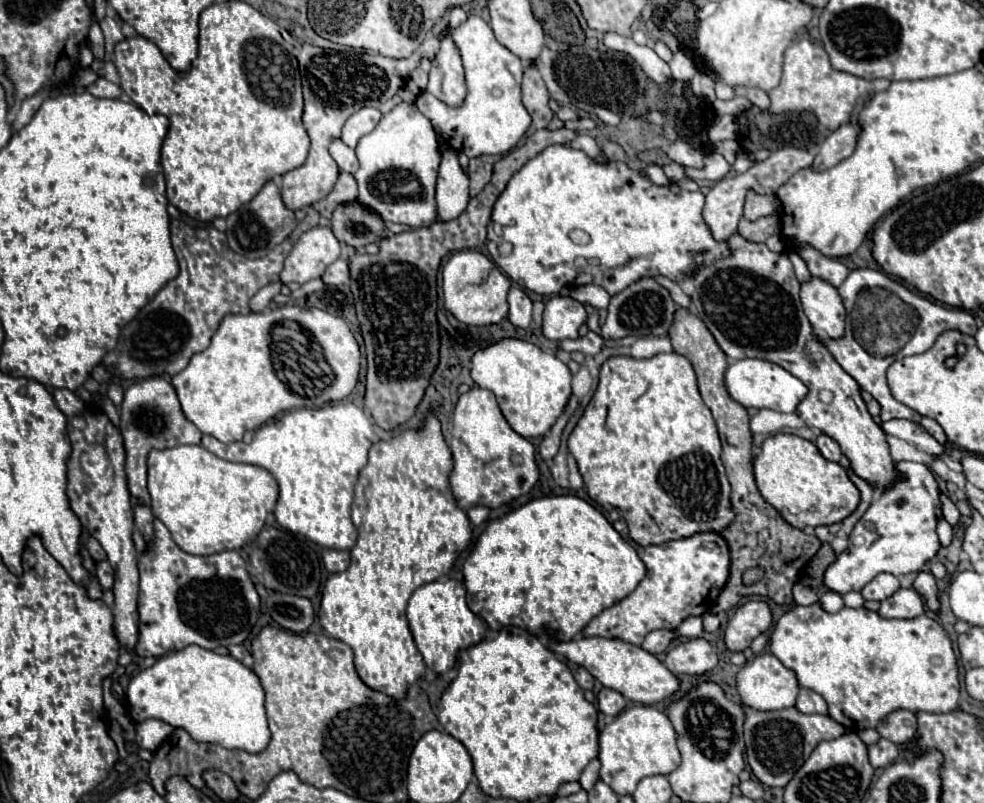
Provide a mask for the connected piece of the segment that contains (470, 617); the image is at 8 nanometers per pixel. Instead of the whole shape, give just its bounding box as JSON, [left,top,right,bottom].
[407,579,487,673]

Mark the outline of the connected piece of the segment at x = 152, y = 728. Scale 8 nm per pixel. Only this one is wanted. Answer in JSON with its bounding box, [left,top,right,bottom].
[137,719,173,751]

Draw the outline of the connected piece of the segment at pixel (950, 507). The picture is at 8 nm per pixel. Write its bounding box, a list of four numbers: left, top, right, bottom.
[941,495,961,527]

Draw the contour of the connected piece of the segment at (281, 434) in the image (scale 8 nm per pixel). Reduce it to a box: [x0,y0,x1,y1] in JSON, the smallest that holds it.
[201,391,383,549]

